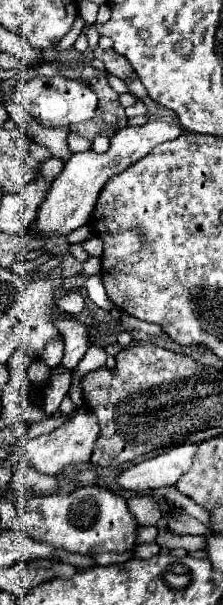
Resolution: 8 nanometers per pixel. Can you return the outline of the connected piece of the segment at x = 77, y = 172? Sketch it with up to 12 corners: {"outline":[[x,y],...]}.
{"outline":[[178,125],[124,127],[110,149],[74,153],[52,183],[36,229],[90,223],[114,175],[176,139]]}

